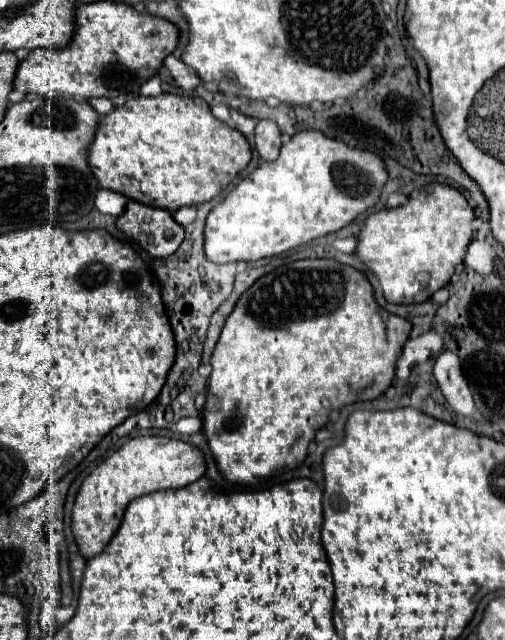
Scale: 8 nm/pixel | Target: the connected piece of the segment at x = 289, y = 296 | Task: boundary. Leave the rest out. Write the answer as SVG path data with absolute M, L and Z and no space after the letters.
M324 258L322 260L298 260L298 262L284 264L284 266L276 268L274 272L256 280L240 296L236 308L226 318L220 340L218 340L216 350L212 354L212 368L214 370L210 376L210 384L208 384L208 392L206 392L206 406L204 406L202 416L204 416L204 434L208 438L208 444L210 444L212 456L218 464L218 470L230 482L252 484L252 474L256 474L256 472L258 472L258 478L264 478L264 476L270 476L278 468L298 466L308 454L308 444L314 440L316 432L326 424L328 414L332 410L338 410L346 404L354 404L358 400L374 400L392 384L392 380L396 376L396 360L398 360L410 332L412 332L412 324L408 320L394 316L378 306L370 280L366 278L364 272L356 270L354 266L340 264L336 260L324 260Z

